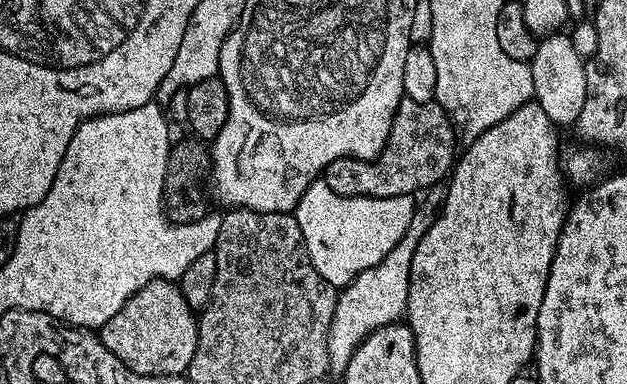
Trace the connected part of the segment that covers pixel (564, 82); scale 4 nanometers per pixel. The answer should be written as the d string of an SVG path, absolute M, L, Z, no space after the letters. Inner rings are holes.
M555 31L537 42L529 61L532 71L534 101L555 126L577 124L587 98L587 66L574 49L569 34Z

